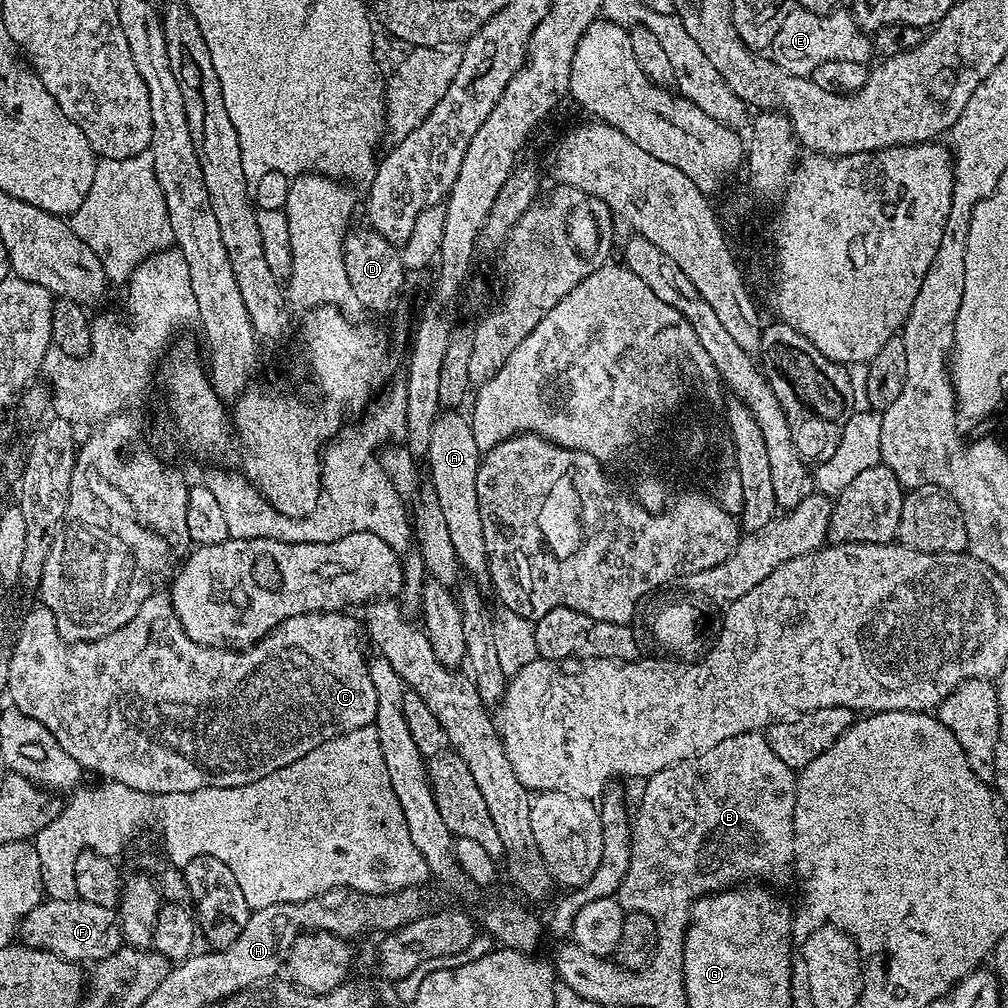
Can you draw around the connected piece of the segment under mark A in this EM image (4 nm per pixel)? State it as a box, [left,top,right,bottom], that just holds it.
[426,410,489,586]

